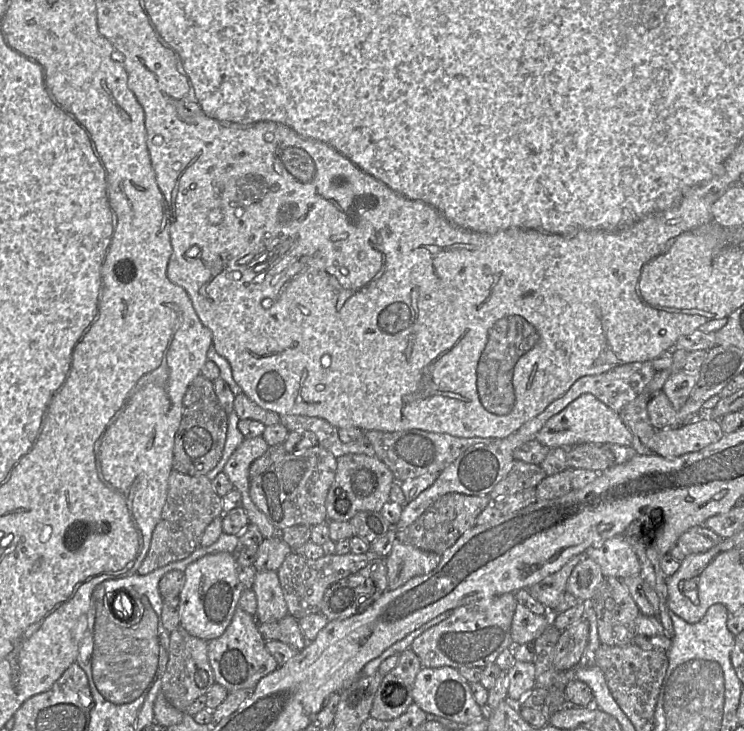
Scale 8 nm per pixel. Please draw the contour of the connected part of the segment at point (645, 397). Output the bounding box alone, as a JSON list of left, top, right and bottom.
[618,349,688,455]

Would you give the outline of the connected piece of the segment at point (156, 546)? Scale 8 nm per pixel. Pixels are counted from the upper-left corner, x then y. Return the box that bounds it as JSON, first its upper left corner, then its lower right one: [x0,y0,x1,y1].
[137,469,222,575]

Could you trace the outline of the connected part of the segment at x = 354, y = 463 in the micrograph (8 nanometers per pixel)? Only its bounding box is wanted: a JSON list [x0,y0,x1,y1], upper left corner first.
[325,454,395,521]

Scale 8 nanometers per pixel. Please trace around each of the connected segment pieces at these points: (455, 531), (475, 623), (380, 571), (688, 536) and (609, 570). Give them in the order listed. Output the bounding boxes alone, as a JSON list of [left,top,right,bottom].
[[395,493,491,555],[410,593,517,670],[319,557,388,621],[668,526,722,562],[583,534,641,580]]

